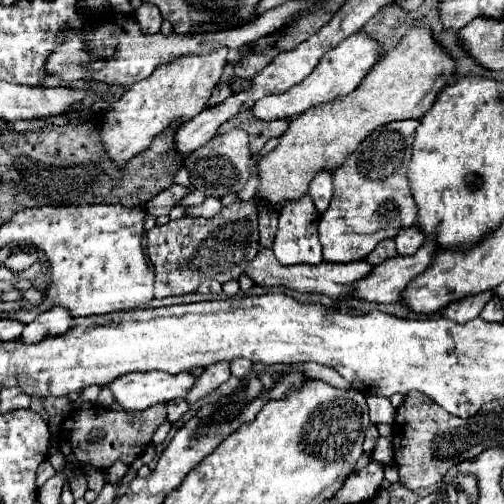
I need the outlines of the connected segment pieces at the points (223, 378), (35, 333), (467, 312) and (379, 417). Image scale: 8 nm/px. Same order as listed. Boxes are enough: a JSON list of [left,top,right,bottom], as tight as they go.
[[185,362,231,402],[21,308,75,340],[443,290,493,324],[367,396,395,424]]

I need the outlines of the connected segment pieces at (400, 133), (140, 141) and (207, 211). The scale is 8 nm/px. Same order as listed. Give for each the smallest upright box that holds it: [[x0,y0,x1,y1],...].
[[319,120,419,262],[101,48,233,168],[189,196,223,218]]

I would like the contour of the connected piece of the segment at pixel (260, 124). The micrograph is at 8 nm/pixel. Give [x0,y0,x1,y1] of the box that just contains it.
[219,110,289,156]

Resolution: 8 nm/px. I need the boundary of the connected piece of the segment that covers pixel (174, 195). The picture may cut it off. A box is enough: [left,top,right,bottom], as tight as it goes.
[147,184,191,216]

